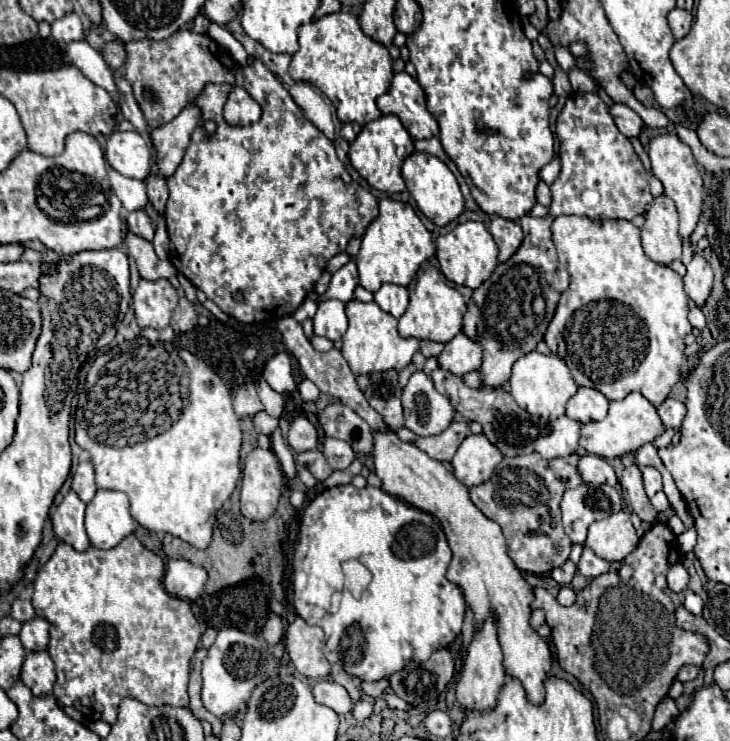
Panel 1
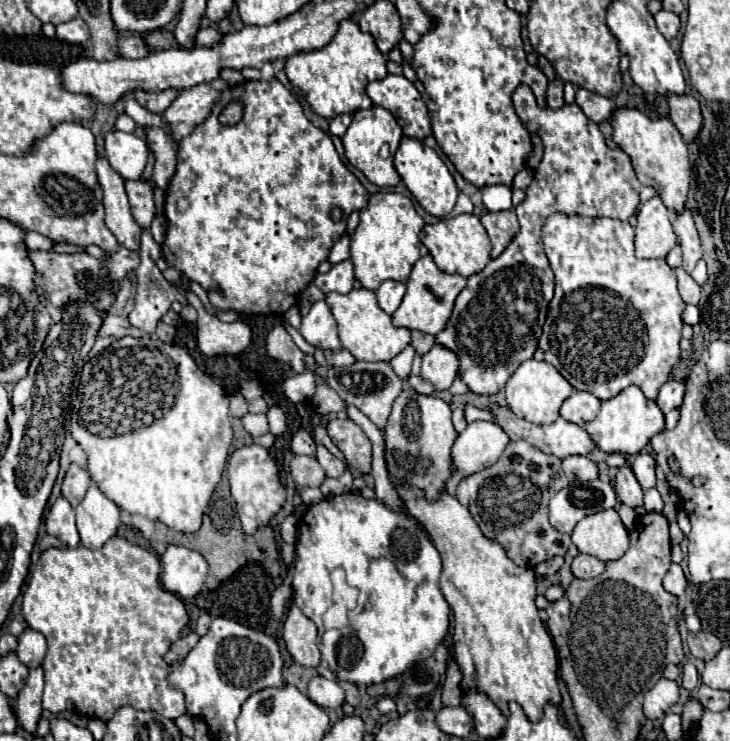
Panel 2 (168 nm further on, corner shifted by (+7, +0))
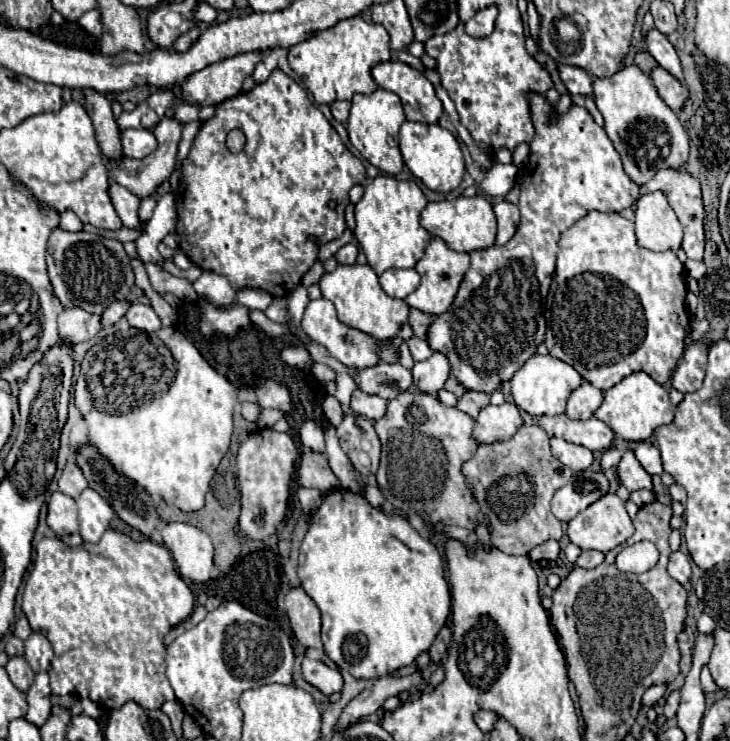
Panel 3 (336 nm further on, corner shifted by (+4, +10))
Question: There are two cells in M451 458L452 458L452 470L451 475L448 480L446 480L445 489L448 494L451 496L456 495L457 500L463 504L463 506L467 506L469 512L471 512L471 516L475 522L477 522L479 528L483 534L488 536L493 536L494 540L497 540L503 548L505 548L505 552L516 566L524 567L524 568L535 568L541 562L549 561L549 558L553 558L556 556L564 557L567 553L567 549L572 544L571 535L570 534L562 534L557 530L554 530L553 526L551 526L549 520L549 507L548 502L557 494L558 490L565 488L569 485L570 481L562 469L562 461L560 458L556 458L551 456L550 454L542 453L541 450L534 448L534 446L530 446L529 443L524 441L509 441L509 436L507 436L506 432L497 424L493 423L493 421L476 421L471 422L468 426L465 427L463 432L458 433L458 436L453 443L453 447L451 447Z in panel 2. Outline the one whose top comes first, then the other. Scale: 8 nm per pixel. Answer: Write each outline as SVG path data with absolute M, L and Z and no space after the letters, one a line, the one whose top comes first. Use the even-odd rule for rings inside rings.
M493 421L471 422L465 427L451 447L452 470L445 489L451 496L463 480L497 462L507 445L509 436Z
M510 441L502 456L489 468L485 468L463 478L457 487L456 497L463 506L467 506L471 516L477 522L483 534L493 536L516 566L535 568L541 562L549 561L556 556L564 557L572 544L570 534L562 534L554 530L549 520L548 502L558 490L569 485L570 481L562 469L560 458L542 453L524 441Z

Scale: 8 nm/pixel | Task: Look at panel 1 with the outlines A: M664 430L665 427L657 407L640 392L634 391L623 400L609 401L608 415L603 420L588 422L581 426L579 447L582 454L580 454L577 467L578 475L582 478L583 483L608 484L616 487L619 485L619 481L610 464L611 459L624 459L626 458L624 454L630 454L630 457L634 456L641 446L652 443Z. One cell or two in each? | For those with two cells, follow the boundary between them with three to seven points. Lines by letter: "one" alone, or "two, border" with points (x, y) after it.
A: two, border (582, 452), (595, 453), (609, 462)

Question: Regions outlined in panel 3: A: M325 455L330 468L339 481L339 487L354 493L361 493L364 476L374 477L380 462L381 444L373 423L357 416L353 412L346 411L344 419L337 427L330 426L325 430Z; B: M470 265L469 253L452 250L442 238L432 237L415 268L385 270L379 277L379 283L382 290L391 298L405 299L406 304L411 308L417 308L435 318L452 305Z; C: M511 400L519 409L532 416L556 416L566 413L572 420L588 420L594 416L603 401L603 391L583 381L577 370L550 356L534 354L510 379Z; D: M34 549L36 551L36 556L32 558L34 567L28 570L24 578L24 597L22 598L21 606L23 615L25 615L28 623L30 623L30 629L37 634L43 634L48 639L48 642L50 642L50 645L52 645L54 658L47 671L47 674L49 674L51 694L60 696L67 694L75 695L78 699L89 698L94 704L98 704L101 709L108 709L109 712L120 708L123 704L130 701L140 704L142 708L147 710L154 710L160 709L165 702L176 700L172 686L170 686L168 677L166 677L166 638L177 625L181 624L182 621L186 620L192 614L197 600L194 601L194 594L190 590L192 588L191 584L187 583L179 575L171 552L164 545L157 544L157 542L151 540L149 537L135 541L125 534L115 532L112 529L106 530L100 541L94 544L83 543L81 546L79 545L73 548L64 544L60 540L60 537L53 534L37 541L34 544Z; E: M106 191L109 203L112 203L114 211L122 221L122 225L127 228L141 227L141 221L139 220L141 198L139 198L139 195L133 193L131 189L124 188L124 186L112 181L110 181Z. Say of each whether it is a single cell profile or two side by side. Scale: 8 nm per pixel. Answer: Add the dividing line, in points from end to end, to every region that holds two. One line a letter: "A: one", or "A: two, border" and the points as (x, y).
A: two, border (335, 427), (339, 446), (360, 478)
B: two, border (415, 268), (420, 277), (419, 284), (404, 298)
C: two, border (583, 381), (568, 396), (565, 412)
D: one
E: one

